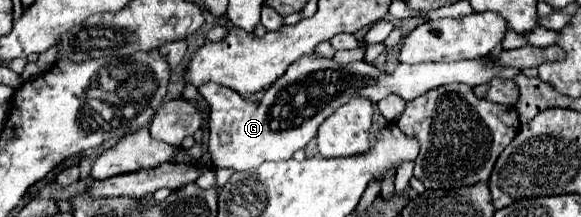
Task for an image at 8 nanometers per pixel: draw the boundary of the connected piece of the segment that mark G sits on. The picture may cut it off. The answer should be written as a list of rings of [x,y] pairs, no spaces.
[[[318,53],[302,55],[296,59],[286,73],[276,79],[264,97],[256,103],[242,99],[232,89],[222,85],[202,85],[200,93],[210,103],[210,155],[214,169],[226,167],[232,171],[250,171],[264,161],[290,159],[298,149],[304,149],[310,139],[316,137],[318,127],[328,119],[340,105],[354,97],[364,97],[372,103],[382,101],[388,95],[398,95],[404,101],[412,101],[430,89],[448,83],[466,83],[470,87],[490,81],[492,77],[514,79],[520,71],[498,69],[488,59],[454,61],[454,63],[400,63],[392,73],[378,73],[372,63],[336,63],[334,59],[320,57]]]

